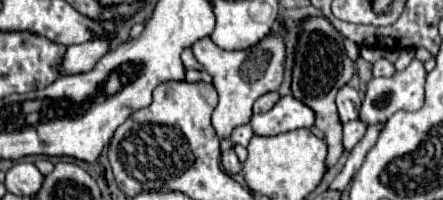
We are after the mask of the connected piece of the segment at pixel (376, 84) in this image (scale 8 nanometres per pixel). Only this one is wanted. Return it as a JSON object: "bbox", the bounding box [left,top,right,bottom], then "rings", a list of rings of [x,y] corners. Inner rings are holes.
{"bbox":[360,59,426,125],"rings":[[[412,59],[412,63],[404,71],[396,71],[392,77],[372,79],[368,83],[368,91],[362,101],[360,119],[364,123],[372,125],[376,121],[388,121],[388,117],[392,117],[400,109],[404,109],[404,111],[420,109],[424,105],[424,83],[426,83],[426,71],[418,59]]]}

